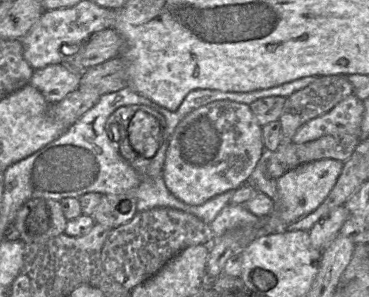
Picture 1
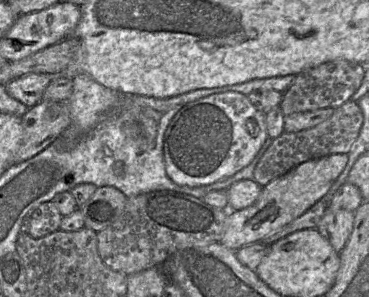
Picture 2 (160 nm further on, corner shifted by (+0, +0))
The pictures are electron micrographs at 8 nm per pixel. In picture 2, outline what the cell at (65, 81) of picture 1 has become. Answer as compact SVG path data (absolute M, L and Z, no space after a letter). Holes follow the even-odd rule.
M29 73L9 81L5 85L6 91L11 97L30 108L43 100L44 91L52 77L43 73Z

